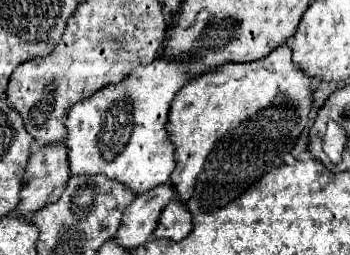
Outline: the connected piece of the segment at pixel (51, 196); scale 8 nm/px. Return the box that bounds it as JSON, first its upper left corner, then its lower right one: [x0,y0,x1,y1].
[16,141,68,217]

